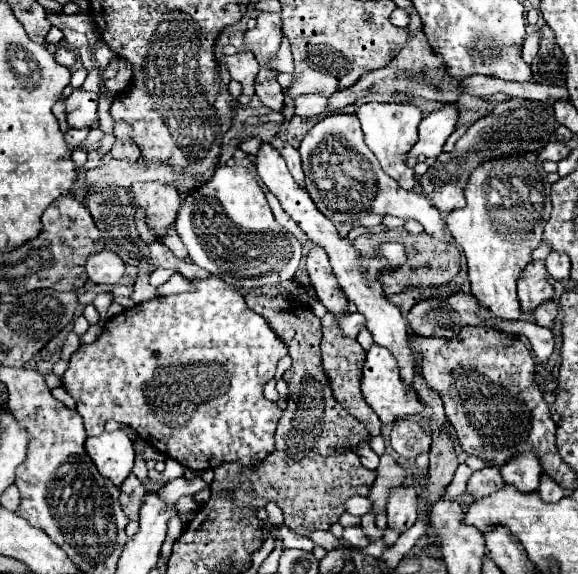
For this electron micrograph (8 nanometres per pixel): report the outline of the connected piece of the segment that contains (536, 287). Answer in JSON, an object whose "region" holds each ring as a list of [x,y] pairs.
{"region":[[[544,261],[528,263],[518,279],[518,299],[524,311],[536,309],[540,303],[552,299],[554,289],[548,281],[548,273],[544,269]]]}

